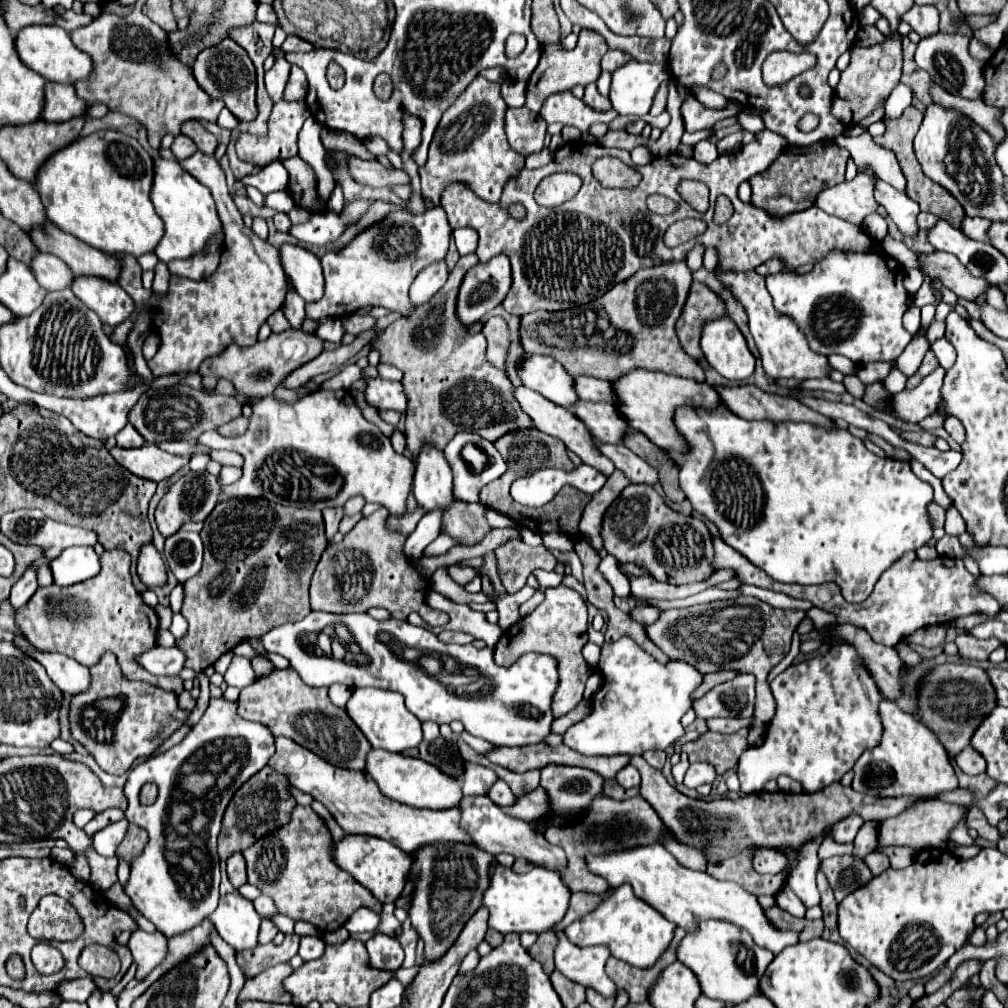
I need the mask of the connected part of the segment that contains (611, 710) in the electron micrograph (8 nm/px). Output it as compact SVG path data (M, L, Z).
M621 636L601 646L597 670L601 670L603 688L593 698L593 710L563 734L563 744L587 756L633 756L651 748L665 750L683 734L681 716L691 708L691 694L703 682L703 674L691 664L683 660L661 664L631 636Z

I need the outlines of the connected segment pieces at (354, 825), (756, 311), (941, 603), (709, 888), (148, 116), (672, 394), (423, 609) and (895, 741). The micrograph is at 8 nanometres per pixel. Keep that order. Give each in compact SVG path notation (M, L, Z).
M277 738L275 746L277 752L269 760L269 766L285 774L293 784L293 788L299 788L311 794L315 800L319 800L331 812L337 824L345 830L345 834L365 834L365 836L383 838L409 854L423 848L423 844L435 844L435 842L471 844L463 828L459 828L459 806L449 810L413 808L383 796L383 792L379 792L379 786L373 780L365 778L361 772L331 766L329 762L319 760L319 756L295 744L293 740Z
M715 270L717 278L733 290L737 300L745 306L749 314L749 328L755 338L755 344L761 352L761 362L765 368L765 374L769 378L795 378L795 380L805 380L805 378L829 378L829 372L833 370L827 356L815 354L803 332L795 326L795 322L783 314L779 314L773 308L771 296L765 288L765 278L759 276L757 272L719 272Z
M713 536L713 572L731 568L735 572L735 578L743 584L753 584L759 588L769 588L775 592L783 592L793 598L803 598L813 602L813 606L823 608L831 614L835 614L837 624L853 624L857 628L863 628L871 634L871 638L883 646L895 646L901 638L913 634L915 630L929 626L929 624L945 624L959 616L969 616L977 612L985 612L989 616L995 616L999 612L997 600L989 594L977 588L979 576L973 576L961 558L949 558L949 556L937 556L931 562L919 560L915 552L903 554L889 570L881 574L877 580L873 592L865 602L851 604L843 598L839 586L831 584L815 584L815 586L801 586L801 584L783 584L771 580L763 570L755 568L745 556L741 556L737 550L727 546L721 538Z
M659 844L643 848L639 846L625 852L615 852L611 856L587 856L587 864L589 870L603 876L609 886L621 886L629 882L641 900L661 912L669 922L681 926L685 932L695 932L701 920L727 920L731 924L739 924L739 928L745 928L753 936L755 944L771 950L773 954L779 954L783 948L797 944L799 940L797 932L783 932L771 924L757 896L739 884L721 882L705 872L687 870Z
M139 8L135 12L131 12L129 16L101 14L93 24L73 30L71 40L79 50L87 52L95 64L91 80L75 84L77 94L83 100L87 100L87 104L105 104L105 106L109 106L111 112L121 112L121 114L127 114L127 116L135 118L137 122L141 122L149 132L149 144L153 148L159 148L159 142L165 136L165 132L177 136L181 130L181 124L187 120L215 122L221 108L225 106L221 100L207 96L197 86L189 68L171 56L171 52L167 48L167 32L163 28L159 28L157 24L153 24Z
M633 370L625 374L621 380L613 384L617 394L617 408L625 416L631 428L643 432L653 444L657 444L661 450L667 452L687 452L687 440L679 436L675 428L675 408L679 406L691 406L691 408L707 408L713 410L717 406L723 406L719 400L719 394L709 384L699 384L689 378L681 376L669 376L663 372L651 372L651 370Z
M379 508L367 518L361 518L355 528L343 538L339 544L329 544L327 550L323 552L317 570L311 578L311 610L321 610L321 612L331 612L331 614L349 614L349 612L367 612L369 608L385 608L391 612L393 618L405 620L413 610L421 614L421 618L431 624L431 626L445 626L449 616L445 612L433 610L425 604L425 594L429 590L429 584L411 568L411 560L403 554L403 534L387 532L385 528L385 518L389 512L385 508Z
M889 700L881 702L879 714L885 728L883 740L875 750L871 750L873 760L859 760L859 764L855 764L855 778L851 784L855 790L871 796L915 796L931 800L959 786L943 744L939 744L939 738L925 724Z

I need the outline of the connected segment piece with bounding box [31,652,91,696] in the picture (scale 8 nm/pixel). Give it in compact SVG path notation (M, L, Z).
M35 652L31 654L35 660L39 660L49 678L67 694L77 696L79 692L85 692L91 686L91 674L89 668L71 660L65 654L57 654L57 652Z

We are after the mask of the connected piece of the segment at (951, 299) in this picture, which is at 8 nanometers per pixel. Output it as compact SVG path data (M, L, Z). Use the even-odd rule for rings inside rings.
M933 280L933 288L941 294L941 300L943 302L947 302L947 304L951 304L951 306L957 306L957 296L955 296L955 292L951 292L949 288L943 288L943 284L939 284L939 280Z

